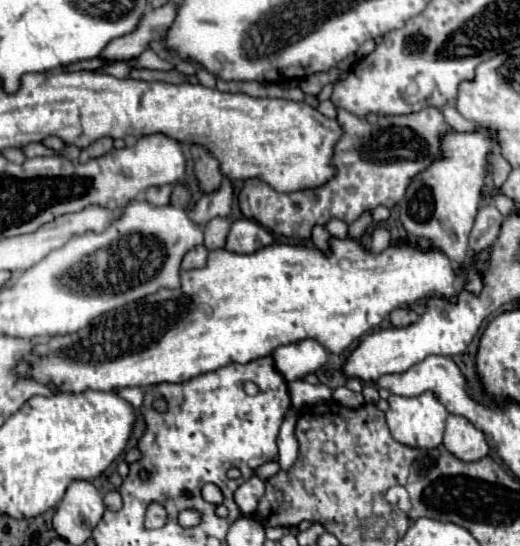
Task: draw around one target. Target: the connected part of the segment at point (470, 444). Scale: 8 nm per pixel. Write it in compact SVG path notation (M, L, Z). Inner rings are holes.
M448 415L444 445L462 461L478 461L486 457L490 449L484 433L462 415Z

